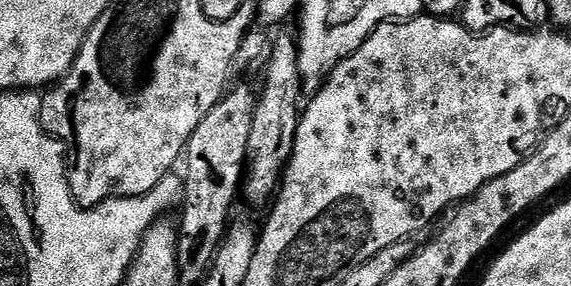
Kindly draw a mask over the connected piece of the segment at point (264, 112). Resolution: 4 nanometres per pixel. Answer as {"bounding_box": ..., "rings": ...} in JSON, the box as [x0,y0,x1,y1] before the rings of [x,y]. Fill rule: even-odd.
{"bounding_box":[242,33,302,206],"rings":[[[284,33],[280,38],[277,39],[276,37],[271,42],[270,52],[266,58],[268,78],[264,81],[264,93],[262,89],[258,97],[254,127],[250,127],[248,159],[242,182],[243,200],[245,197],[252,205],[266,204],[265,206],[267,206],[277,196],[282,185],[284,171],[288,168],[288,160],[290,160],[294,151],[296,132],[302,112],[302,101],[300,105],[302,82],[300,80],[300,68],[298,67],[299,54],[300,47],[293,34],[291,37],[290,34]]]}

